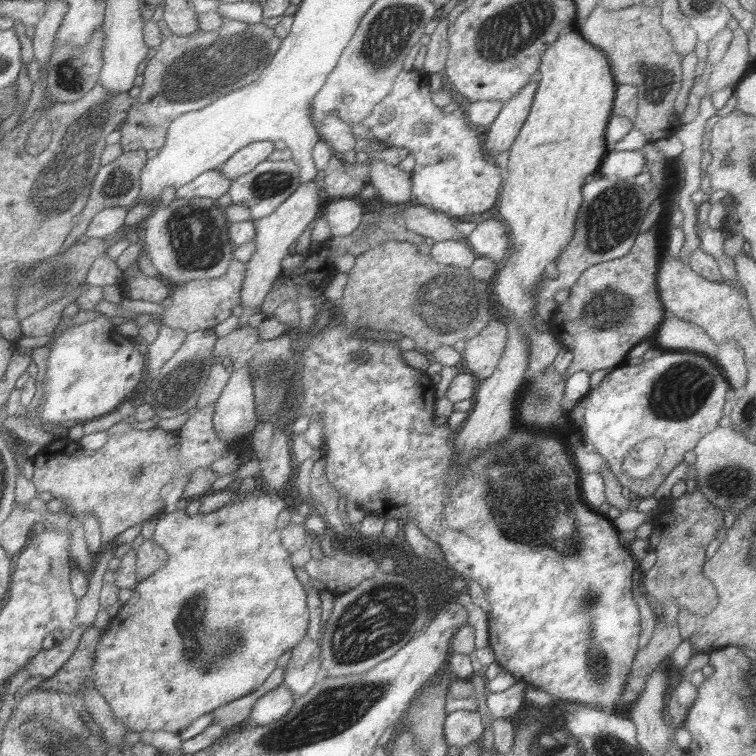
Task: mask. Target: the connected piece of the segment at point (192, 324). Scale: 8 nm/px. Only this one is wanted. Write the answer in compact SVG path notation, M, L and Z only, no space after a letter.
M233 260L227 272L215 280L189 280L181 286L171 286L169 306L163 308L163 314L159 316L161 324L173 330L183 330L187 334L213 330L217 324L221 324L225 318L231 316L231 310L235 306L241 306L241 288L243 288L245 272L247 272L245 264Z

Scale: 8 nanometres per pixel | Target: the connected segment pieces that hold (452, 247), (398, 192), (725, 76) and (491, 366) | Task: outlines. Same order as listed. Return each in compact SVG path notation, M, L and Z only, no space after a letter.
M445 240L431 246L431 260L435 264L447 264L451 268L469 268L475 262L475 254L465 240Z
M367 156L369 164L369 178L371 184L377 188L377 196L383 198L385 202L401 204L401 206L413 206L413 196L411 196L411 174L403 172L399 166L391 166L381 162L379 158Z
M737 28L733 30L733 40L725 52L725 56L711 66L711 74L707 76L707 90L703 98L711 98L713 92L723 90L723 88L735 88L739 84L739 80L745 76L745 66L749 58L749 40L747 40L747 32Z
M491 318L491 322L475 338L465 342L461 370L473 374L479 380L491 378L501 360L505 344L507 324L499 324Z

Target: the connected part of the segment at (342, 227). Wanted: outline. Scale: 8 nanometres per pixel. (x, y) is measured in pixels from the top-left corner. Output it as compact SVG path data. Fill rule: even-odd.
M357 198L325 200L323 216L327 218L331 238L347 238L359 228L363 220L363 202Z

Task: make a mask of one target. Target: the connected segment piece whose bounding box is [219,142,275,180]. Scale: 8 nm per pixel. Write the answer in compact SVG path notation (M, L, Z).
M255 142L255 144L243 146L239 152L235 152L229 160L225 160L225 164L219 170L231 180L231 178L251 172L259 162L267 160L273 152L275 152L273 142Z

